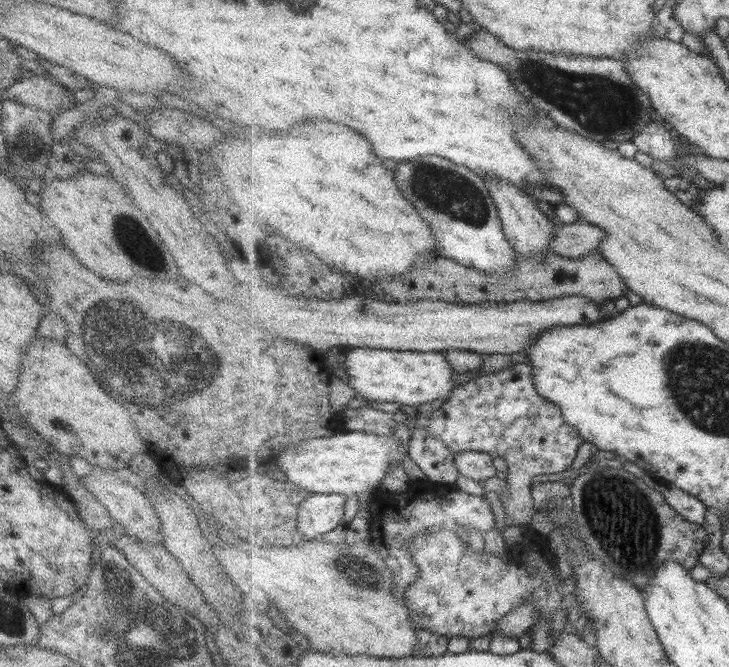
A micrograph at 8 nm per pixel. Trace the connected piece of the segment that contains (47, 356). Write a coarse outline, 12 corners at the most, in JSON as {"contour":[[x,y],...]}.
{"contour":[[61,342],[23,352],[11,402],[57,452],[121,470],[147,445]]}

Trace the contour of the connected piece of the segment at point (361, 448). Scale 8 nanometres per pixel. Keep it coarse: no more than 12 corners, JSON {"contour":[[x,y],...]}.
{"contour":[[345,431],[277,458],[310,494],[378,492],[397,436]]}

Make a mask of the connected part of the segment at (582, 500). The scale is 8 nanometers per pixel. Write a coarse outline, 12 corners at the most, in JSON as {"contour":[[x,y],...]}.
{"contour":[[622,466],[571,487],[585,550],[641,591],[710,539]]}

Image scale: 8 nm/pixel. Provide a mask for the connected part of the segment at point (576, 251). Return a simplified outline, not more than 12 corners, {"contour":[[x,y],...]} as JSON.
{"contour":[[587,220],[557,224],[552,252],[599,253],[607,231]]}

